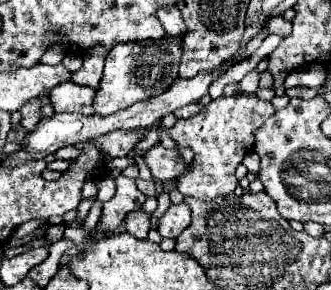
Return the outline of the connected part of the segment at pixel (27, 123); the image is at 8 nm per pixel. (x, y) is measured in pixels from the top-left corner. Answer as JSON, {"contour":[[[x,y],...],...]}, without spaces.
{"contour":[[[31,99],[29,103],[25,103],[21,109],[19,109],[19,113],[21,113],[21,125],[27,129],[27,131],[31,131],[37,123],[39,123],[39,119],[43,117],[41,115],[41,101],[39,99]]]}

